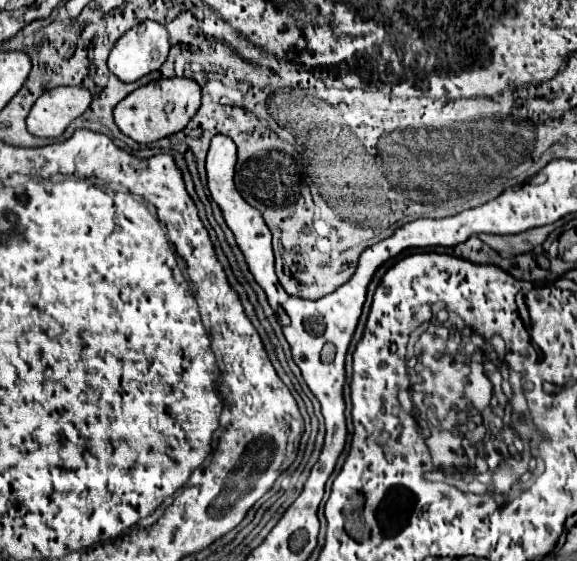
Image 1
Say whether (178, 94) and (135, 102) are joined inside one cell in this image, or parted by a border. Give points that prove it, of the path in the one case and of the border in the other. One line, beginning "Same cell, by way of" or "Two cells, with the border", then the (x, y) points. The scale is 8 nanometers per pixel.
Same cell, by way of (157, 100)

